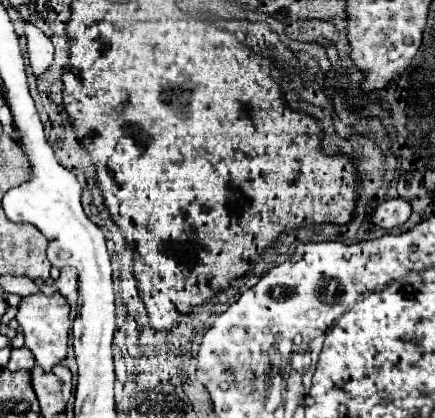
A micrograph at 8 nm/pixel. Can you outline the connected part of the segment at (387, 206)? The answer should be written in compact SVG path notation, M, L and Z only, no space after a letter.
M387 199L383 201L373 215L373 223L383 229L397 229L411 217L411 203L407 199Z

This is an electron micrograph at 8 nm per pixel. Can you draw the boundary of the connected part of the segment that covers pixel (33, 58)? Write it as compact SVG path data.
M25 23L25 33L27 33L27 59L29 59L29 65L31 65L31 73L39 75L53 61L53 45L31 23Z

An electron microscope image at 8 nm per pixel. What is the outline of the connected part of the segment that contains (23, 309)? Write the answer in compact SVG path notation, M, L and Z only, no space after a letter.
M37 293L37 295L23 297L19 305L17 321L23 329L25 347L35 355L35 361L43 371L49 371L51 367L55 367L67 357L71 319L69 319L69 303L63 299L61 293L53 293L53 295Z

